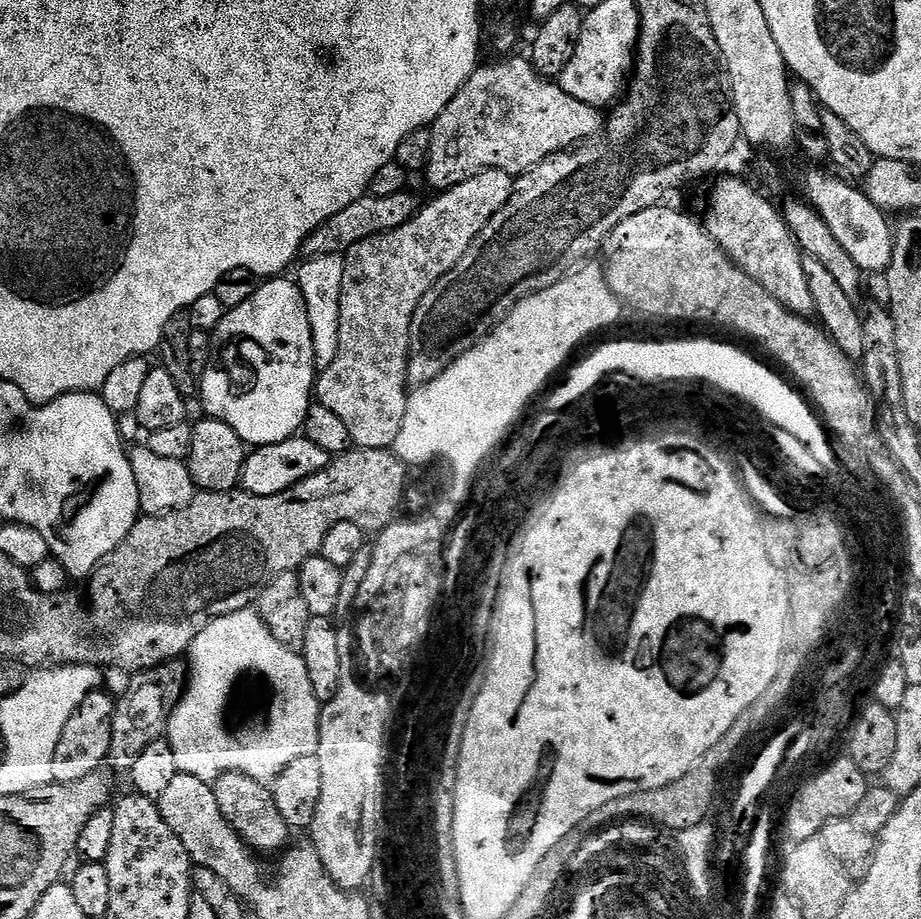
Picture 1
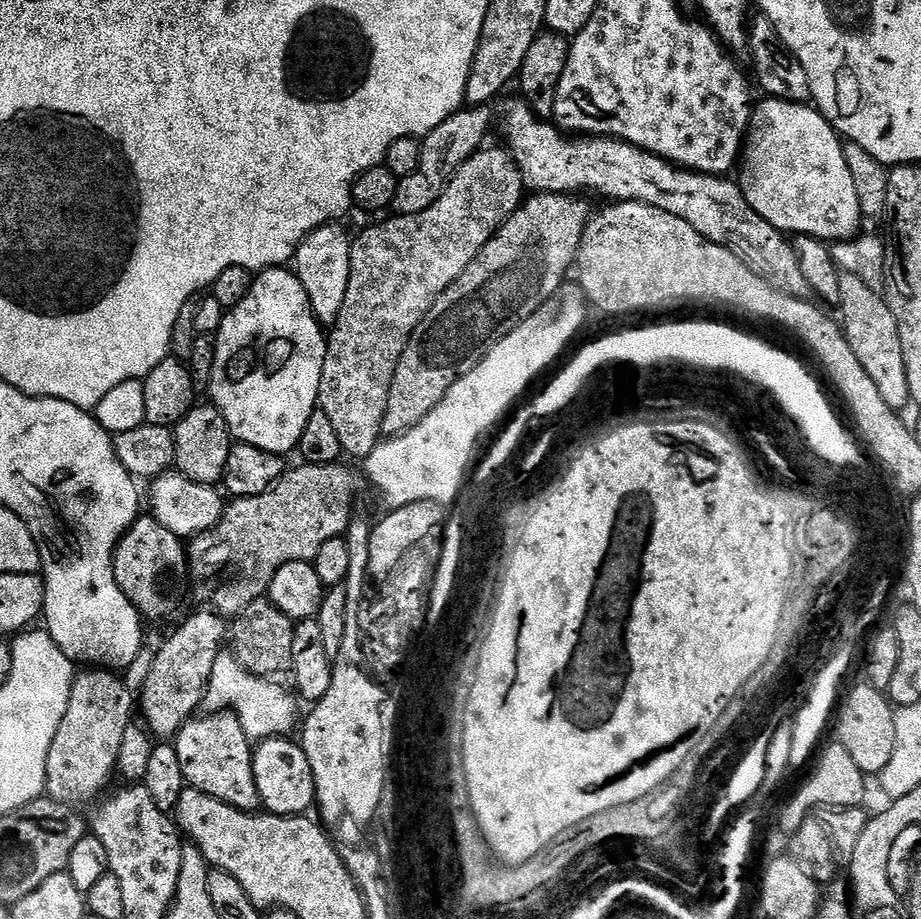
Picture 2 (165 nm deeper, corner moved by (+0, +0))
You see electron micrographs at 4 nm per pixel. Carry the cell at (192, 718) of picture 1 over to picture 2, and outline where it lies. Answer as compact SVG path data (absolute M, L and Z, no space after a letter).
M221 654L214 662L214 670L208 679L208 687L202 701L208 710L231 710L242 724L242 730L253 742L269 740L271 736L283 736L284 692L271 679L247 672L231 654Z

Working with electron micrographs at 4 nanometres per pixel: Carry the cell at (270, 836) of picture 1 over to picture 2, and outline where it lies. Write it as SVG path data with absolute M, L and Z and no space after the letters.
M212 710L208 716L193 715L174 737L178 762L182 766L185 785L202 790L243 812L260 808L258 786L254 786L252 765L253 741L242 730L242 724L231 710Z

